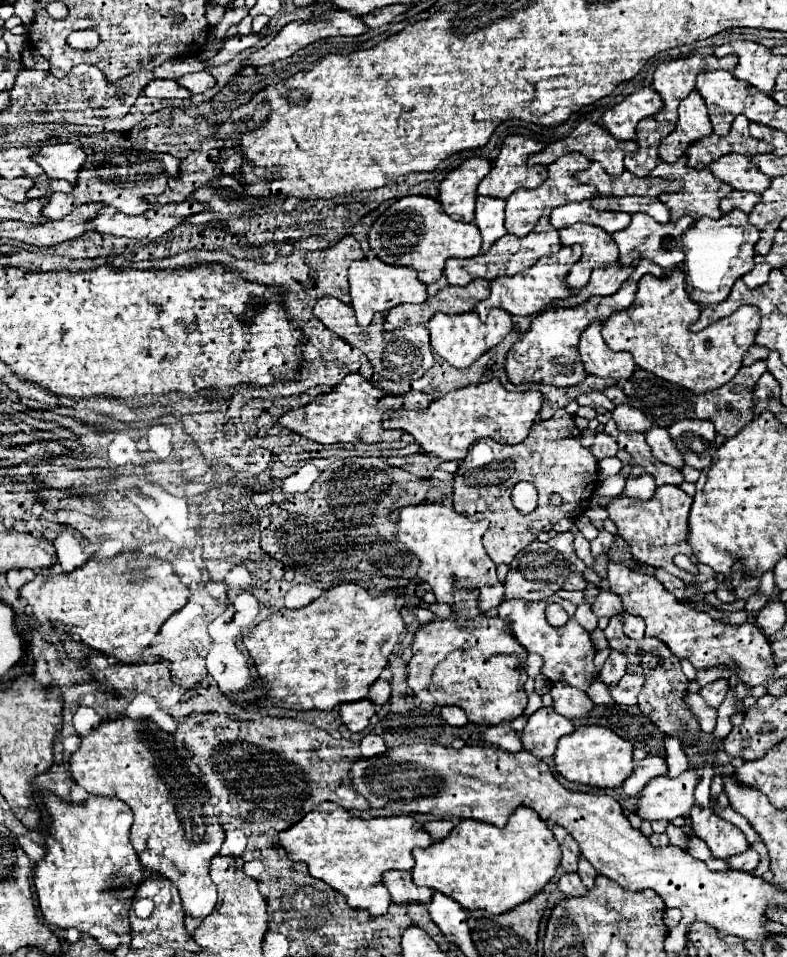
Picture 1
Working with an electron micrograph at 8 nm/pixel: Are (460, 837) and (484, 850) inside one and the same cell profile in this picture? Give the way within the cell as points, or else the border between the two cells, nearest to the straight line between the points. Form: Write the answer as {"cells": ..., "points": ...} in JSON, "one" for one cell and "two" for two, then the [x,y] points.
{"cells":"one","points":[[470,851]]}

